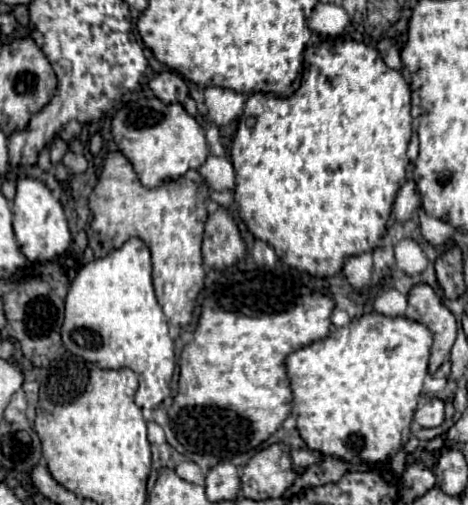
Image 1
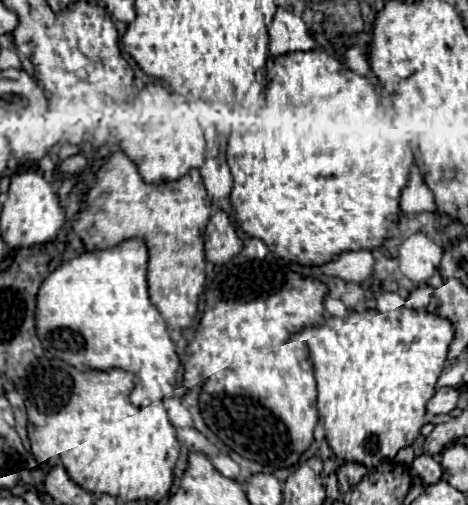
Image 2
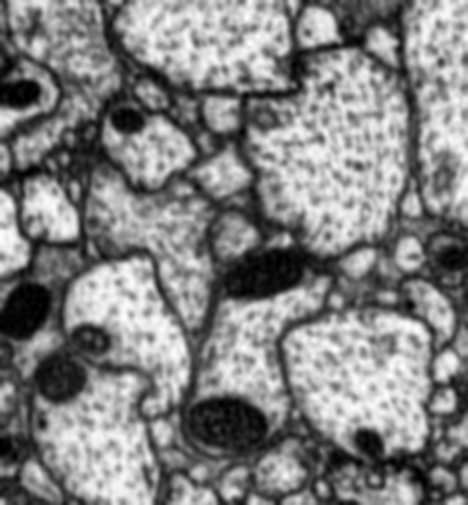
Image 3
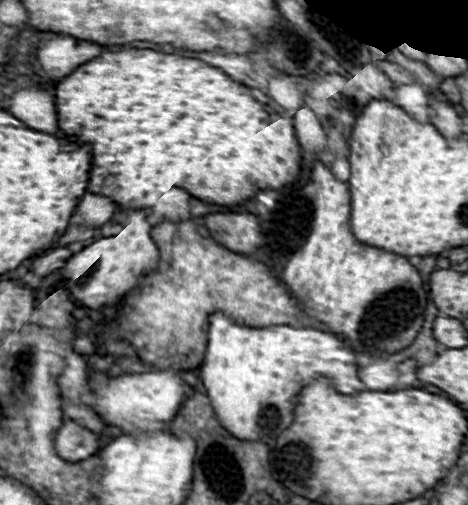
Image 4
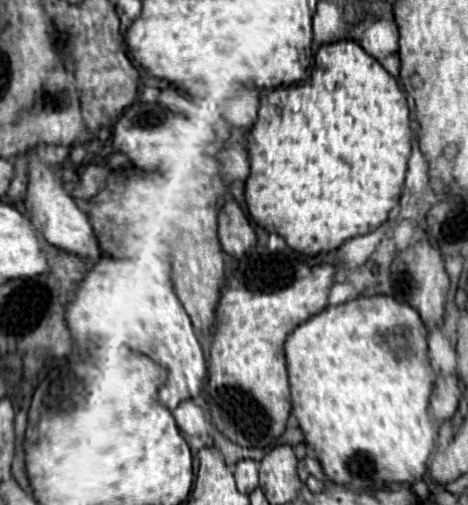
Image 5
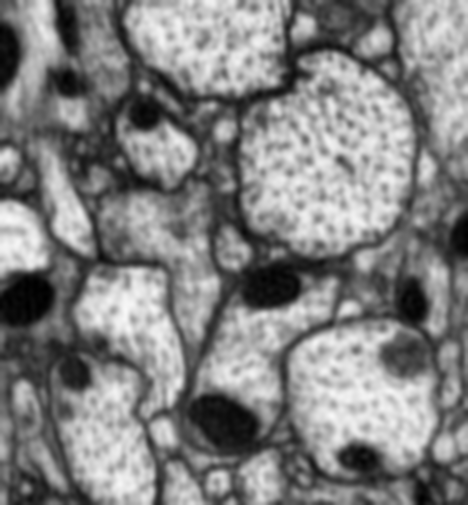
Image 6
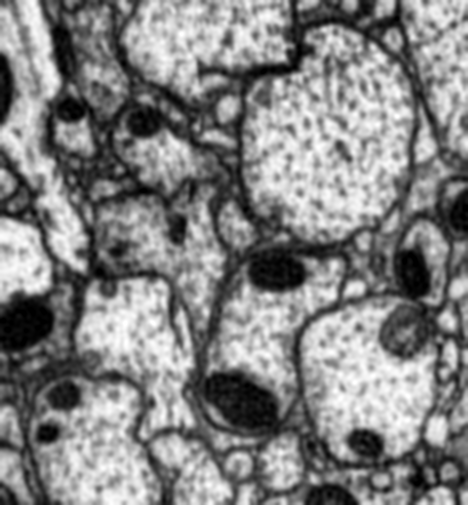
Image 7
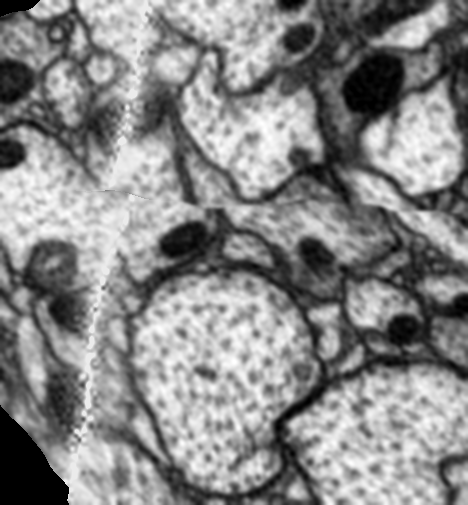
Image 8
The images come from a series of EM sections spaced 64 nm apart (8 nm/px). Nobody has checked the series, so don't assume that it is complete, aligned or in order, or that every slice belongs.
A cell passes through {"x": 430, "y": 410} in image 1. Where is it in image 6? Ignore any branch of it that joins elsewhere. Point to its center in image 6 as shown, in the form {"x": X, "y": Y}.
{"x": 451, "y": 393}

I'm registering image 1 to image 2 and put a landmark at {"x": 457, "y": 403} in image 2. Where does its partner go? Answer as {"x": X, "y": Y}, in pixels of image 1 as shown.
{"x": 447, "y": 412}

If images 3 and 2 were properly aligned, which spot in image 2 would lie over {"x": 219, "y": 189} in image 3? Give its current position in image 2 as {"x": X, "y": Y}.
{"x": 215, "y": 189}

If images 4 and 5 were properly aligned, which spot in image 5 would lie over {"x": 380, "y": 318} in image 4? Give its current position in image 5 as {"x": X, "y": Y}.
{"x": 233, "y": 404}

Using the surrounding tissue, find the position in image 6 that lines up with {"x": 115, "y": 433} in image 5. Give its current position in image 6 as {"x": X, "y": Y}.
{"x": 110, "y": 436}

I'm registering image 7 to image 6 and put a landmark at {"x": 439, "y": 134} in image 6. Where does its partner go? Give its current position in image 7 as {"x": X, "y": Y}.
{"x": 437, "y": 115}

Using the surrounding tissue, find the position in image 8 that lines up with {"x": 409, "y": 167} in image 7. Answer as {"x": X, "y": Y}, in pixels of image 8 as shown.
{"x": 142, "y": 396}

